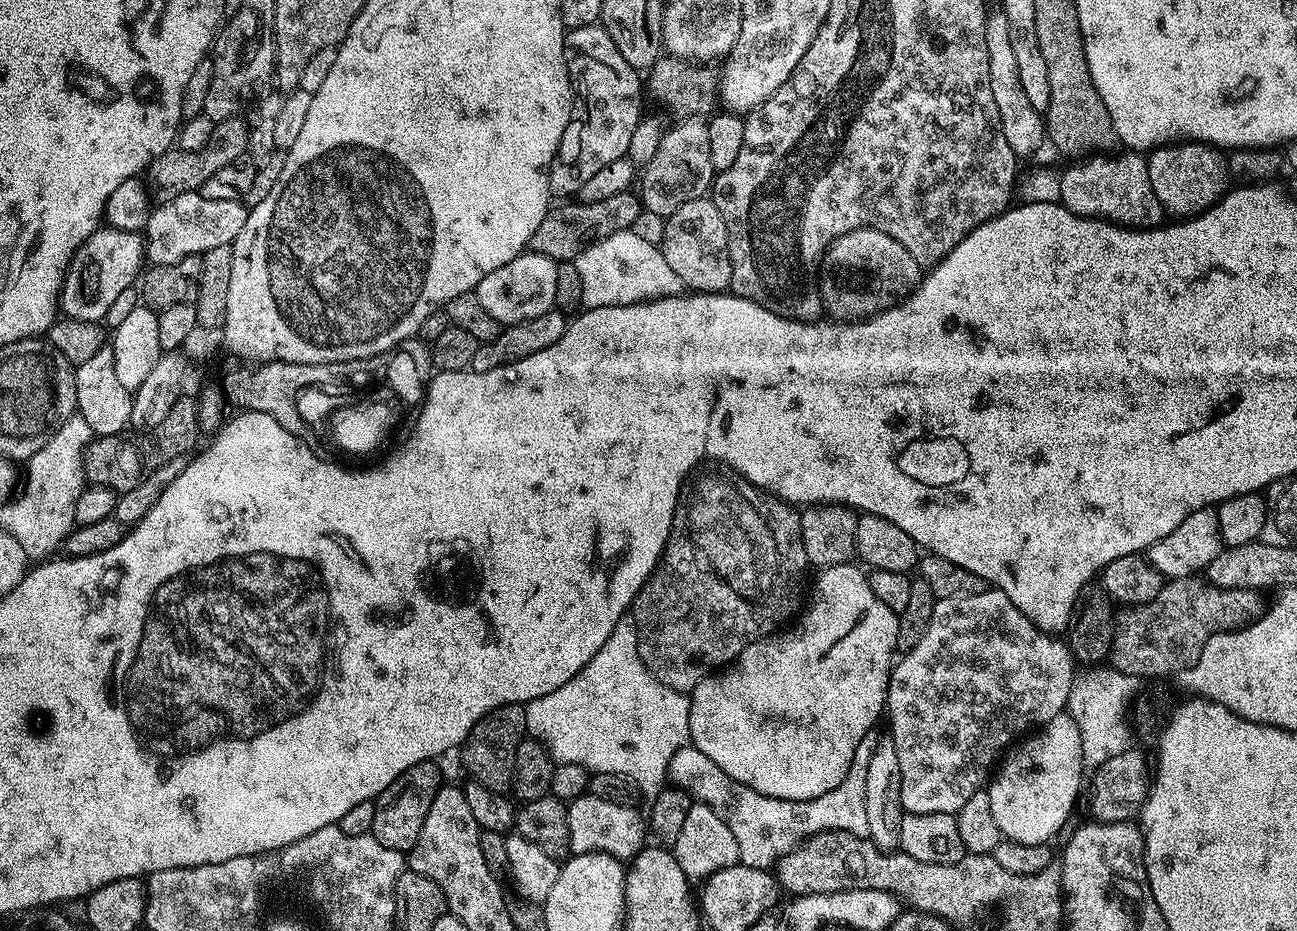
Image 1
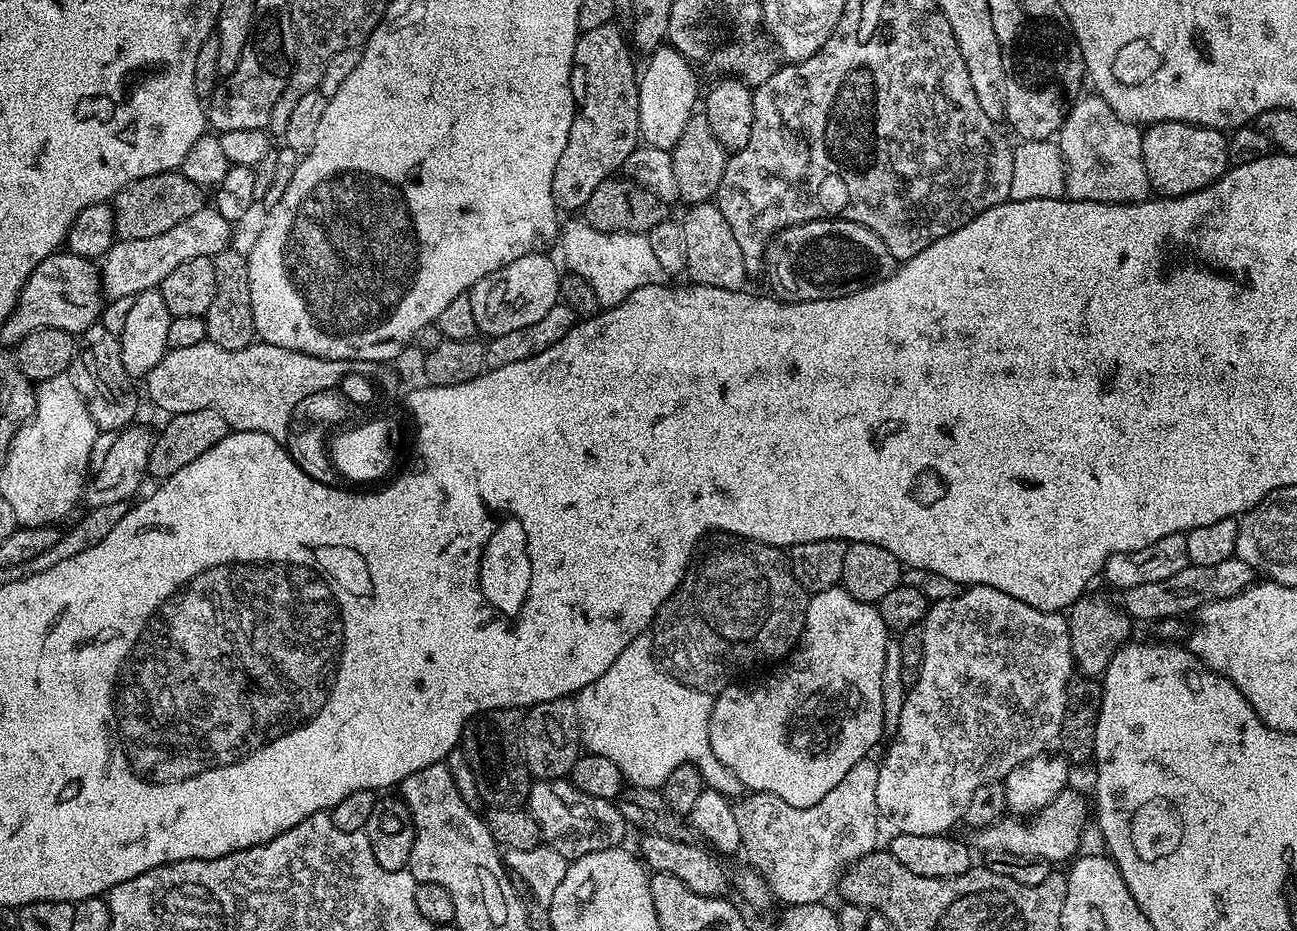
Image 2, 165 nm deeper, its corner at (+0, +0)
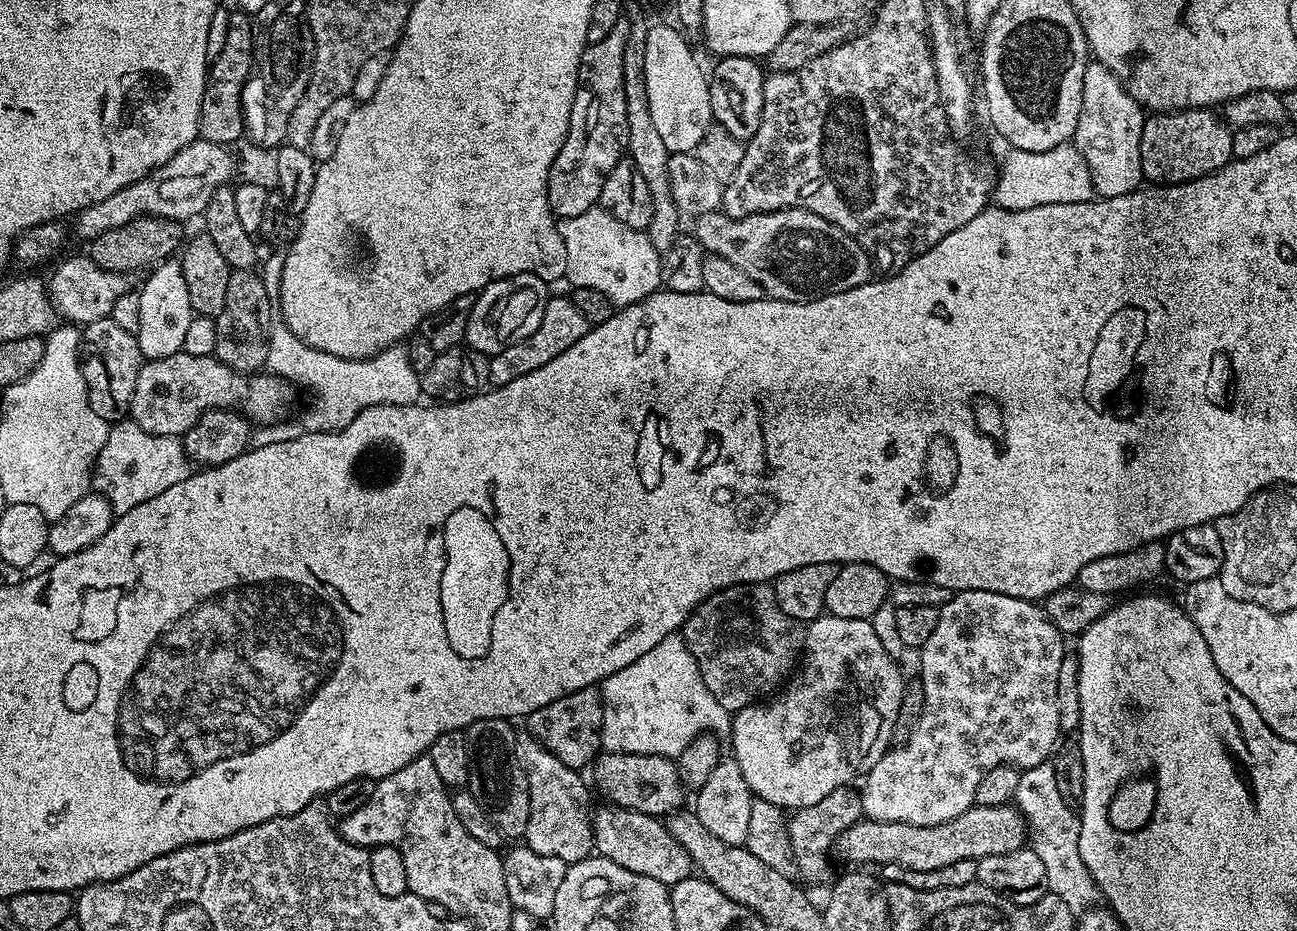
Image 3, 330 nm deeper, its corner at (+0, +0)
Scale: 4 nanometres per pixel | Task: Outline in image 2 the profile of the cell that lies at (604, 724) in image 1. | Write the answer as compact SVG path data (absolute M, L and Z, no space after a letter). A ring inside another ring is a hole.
M648 632L638 634L614 666L575 697L583 747L593 756L610 758L633 788L663 789L666 778L683 764L698 766L705 789L726 795L745 788L710 750L710 714L713 697L678 682L664 671L654 655Z

